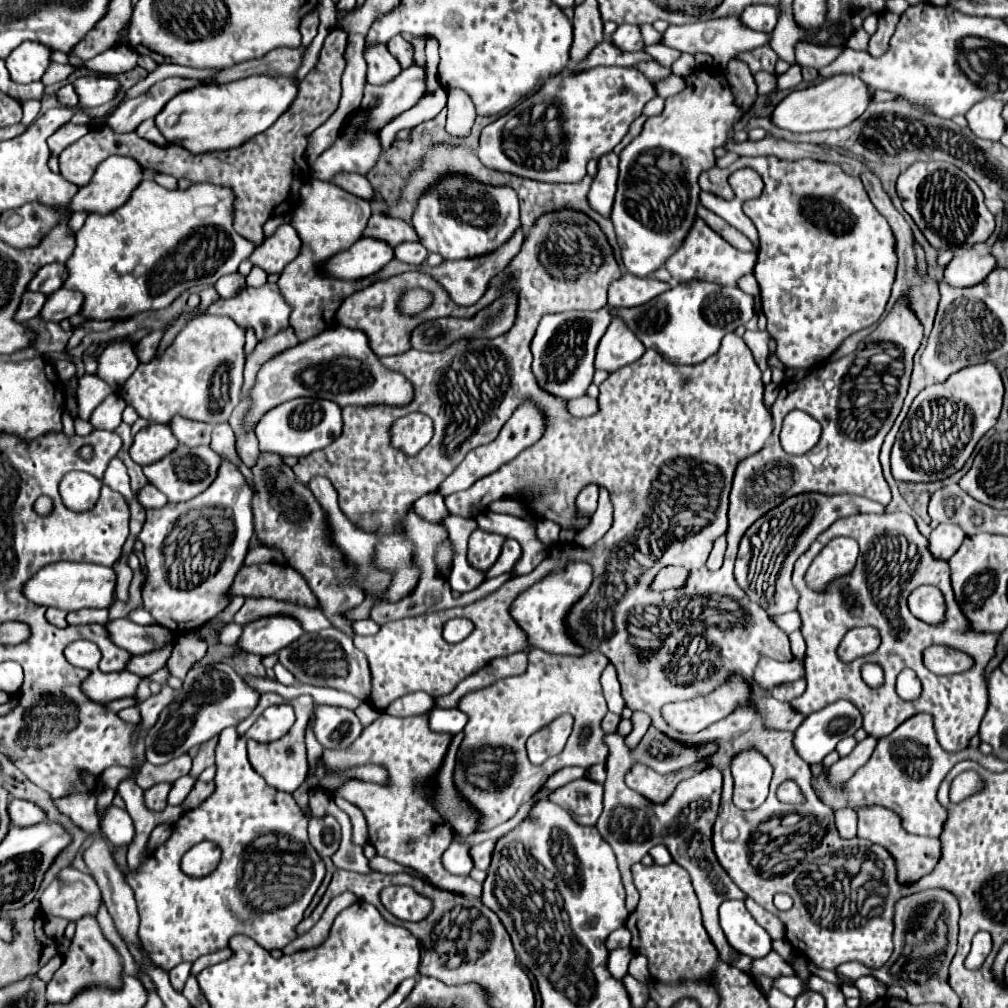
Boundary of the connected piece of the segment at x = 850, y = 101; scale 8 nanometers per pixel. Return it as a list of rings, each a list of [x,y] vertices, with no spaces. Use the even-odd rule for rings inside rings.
[[[833,75],[829,79],[823,79],[817,85],[803,87],[791,91],[773,111],[771,121],[779,129],[789,129],[791,133],[813,133],[813,131],[825,131],[825,129],[841,129],[855,121],[869,105],[871,91],[869,87],[855,75]]]

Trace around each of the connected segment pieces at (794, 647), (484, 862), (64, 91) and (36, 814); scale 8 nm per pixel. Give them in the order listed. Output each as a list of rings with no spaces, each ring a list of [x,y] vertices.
[[[799,630],[794,631],[789,635],[789,640],[793,657],[799,659],[799,661],[803,661],[805,658],[806,643],[801,632]]]
[[[483,841],[483,843],[475,845],[471,849],[471,859],[473,859],[474,867],[485,871],[489,867],[489,861],[491,861],[491,851],[493,851],[493,841]]]
[[[65,85],[61,87],[57,93],[57,99],[61,105],[67,105],[67,107],[75,107],[79,101],[77,101],[77,93],[73,93],[73,85]]]
[[[13,799],[9,803],[9,819],[11,819],[11,825],[15,827],[31,827],[45,821],[45,813],[29,801]]]

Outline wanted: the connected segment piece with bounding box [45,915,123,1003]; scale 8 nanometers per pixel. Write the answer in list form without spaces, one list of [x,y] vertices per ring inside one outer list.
[[[85,915],[77,921],[77,931],[63,957],[63,965],[55,971],[53,979],[47,983],[47,993],[45,993],[47,1003],[69,1003],[81,991],[97,985],[119,991],[123,985],[121,971],[123,971],[123,963],[121,963],[119,951],[105,939],[97,923],[97,917]]]

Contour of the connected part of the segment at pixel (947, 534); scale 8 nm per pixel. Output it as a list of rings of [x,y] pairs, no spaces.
[[[941,523],[927,537],[929,541],[927,549],[935,559],[949,559],[959,549],[963,537],[965,533],[961,527],[951,525],[951,523]]]

